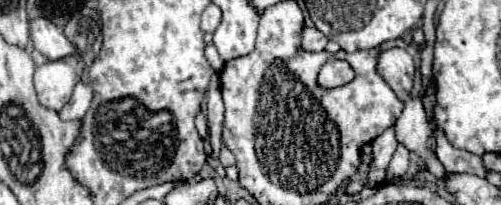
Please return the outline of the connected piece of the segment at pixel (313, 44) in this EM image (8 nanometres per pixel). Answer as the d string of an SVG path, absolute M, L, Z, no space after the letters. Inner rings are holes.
M304 27L302 31L302 49L304 51L324 51L328 37L320 33L316 27Z

